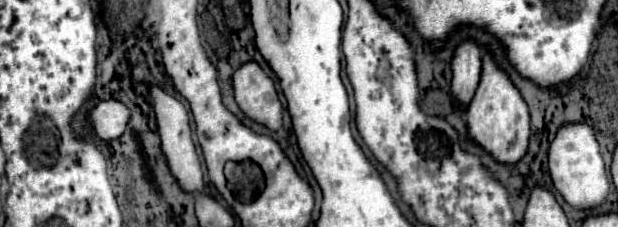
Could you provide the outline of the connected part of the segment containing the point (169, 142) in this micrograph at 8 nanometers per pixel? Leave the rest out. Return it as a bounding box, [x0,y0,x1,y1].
[151,87,203,191]

